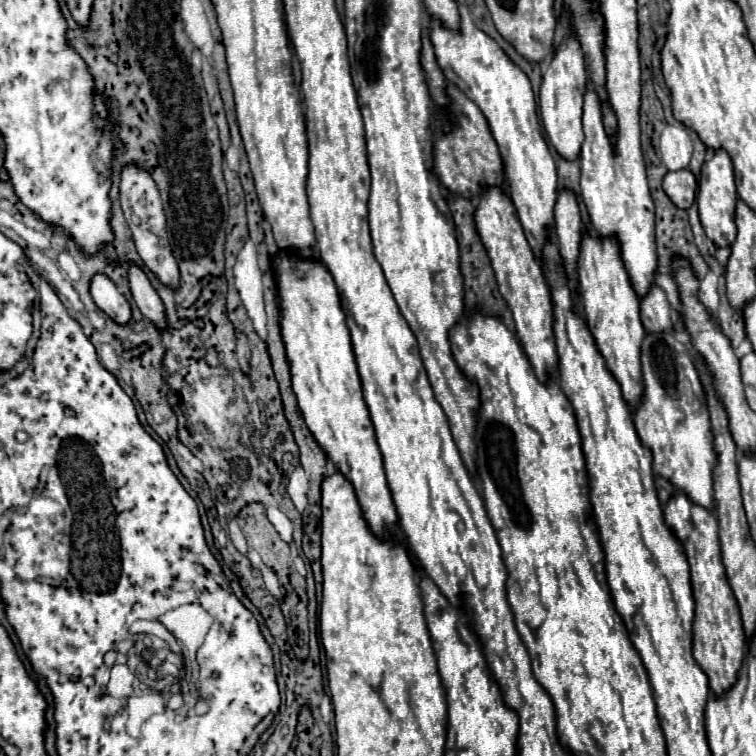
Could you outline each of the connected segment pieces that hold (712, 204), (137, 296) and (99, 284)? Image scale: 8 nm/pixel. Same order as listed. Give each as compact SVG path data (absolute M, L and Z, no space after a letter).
M717 149L707 157L707 161L701 167L699 195L697 195L701 225L707 233L707 237L717 247L729 247L735 241L735 233L737 233L735 221L733 221L735 219L735 201L737 201L737 191L735 191L735 179L733 179L733 163L725 149Z
M129 261L129 267L131 267L131 271L129 271L131 295L133 295L135 303L137 303L137 307L141 309L141 313L149 321L153 321L159 329L163 329L165 327L165 313L163 313L163 303L161 303L157 291L153 289L151 281L147 279L145 271L139 265Z
M95 273L91 277L91 297L97 303L97 307L107 313L117 323L127 323L131 317L131 309L123 293L117 289L115 283L103 273Z

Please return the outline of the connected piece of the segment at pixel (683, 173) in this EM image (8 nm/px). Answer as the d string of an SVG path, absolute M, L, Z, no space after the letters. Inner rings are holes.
M689 169L673 171L667 173L663 179L663 191L667 197L679 207L679 209L689 209L695 201L695 191L697 191L697 181Z

